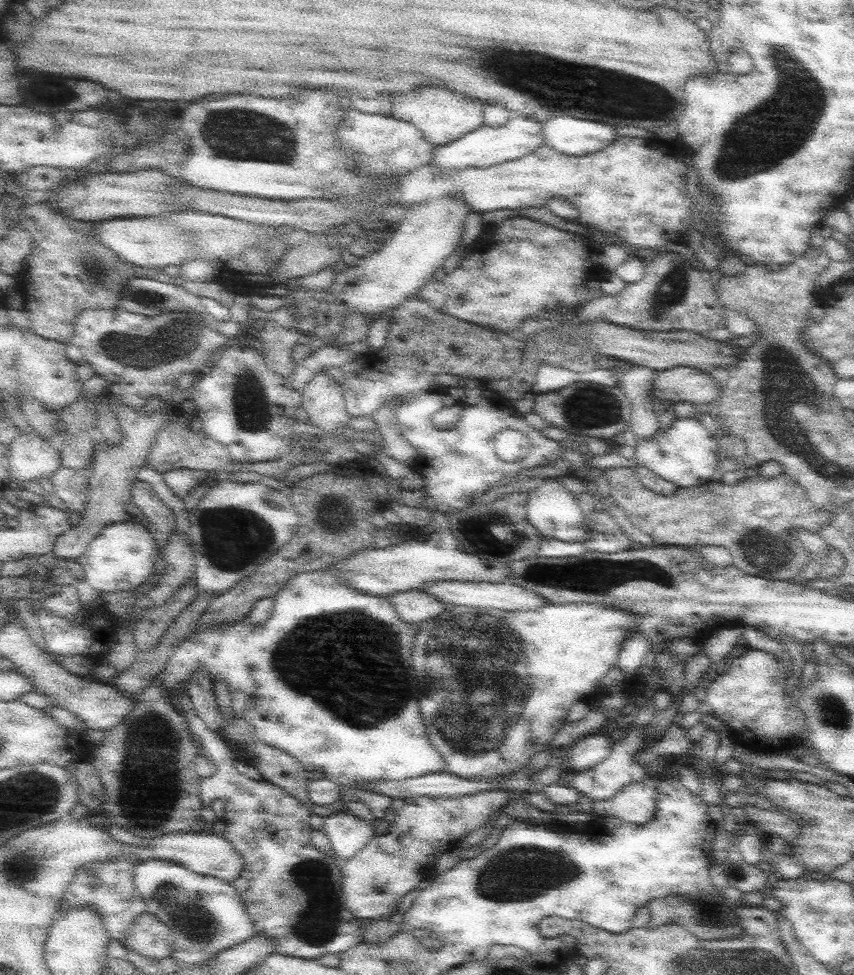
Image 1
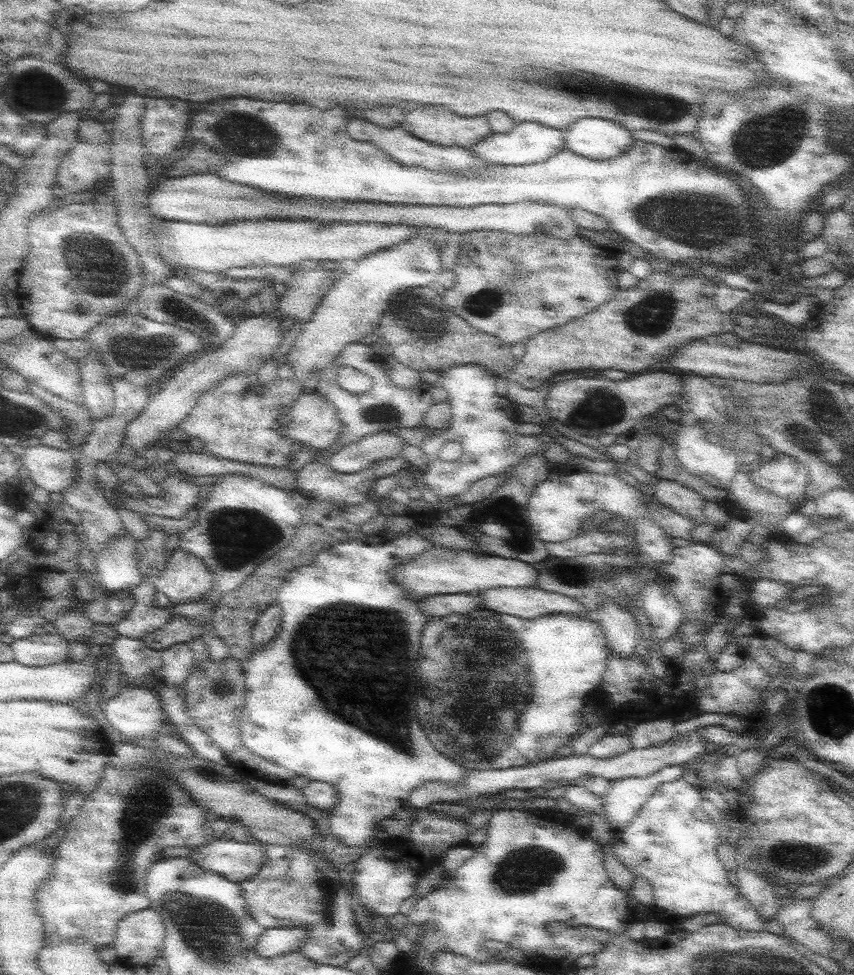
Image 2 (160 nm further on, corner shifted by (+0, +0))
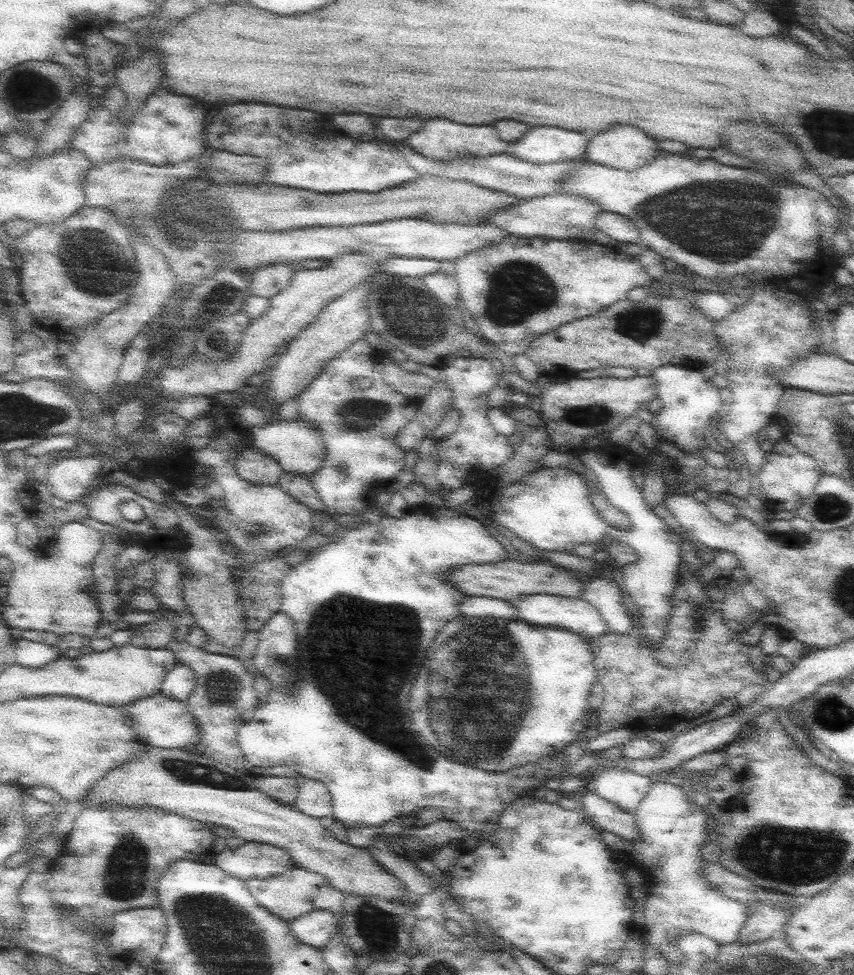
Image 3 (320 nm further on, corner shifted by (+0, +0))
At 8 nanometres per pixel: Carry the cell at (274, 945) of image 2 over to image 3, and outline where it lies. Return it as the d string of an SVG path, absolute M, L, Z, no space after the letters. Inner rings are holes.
M318 909L290 922L290 932L302 944L322 949L336 933L336 918L332 911Z

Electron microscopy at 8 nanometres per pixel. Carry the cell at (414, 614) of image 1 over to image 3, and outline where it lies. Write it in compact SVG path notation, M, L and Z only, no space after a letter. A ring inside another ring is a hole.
M466 596L461 602L461 616L520 620L519 610L511 601L486 596Z

